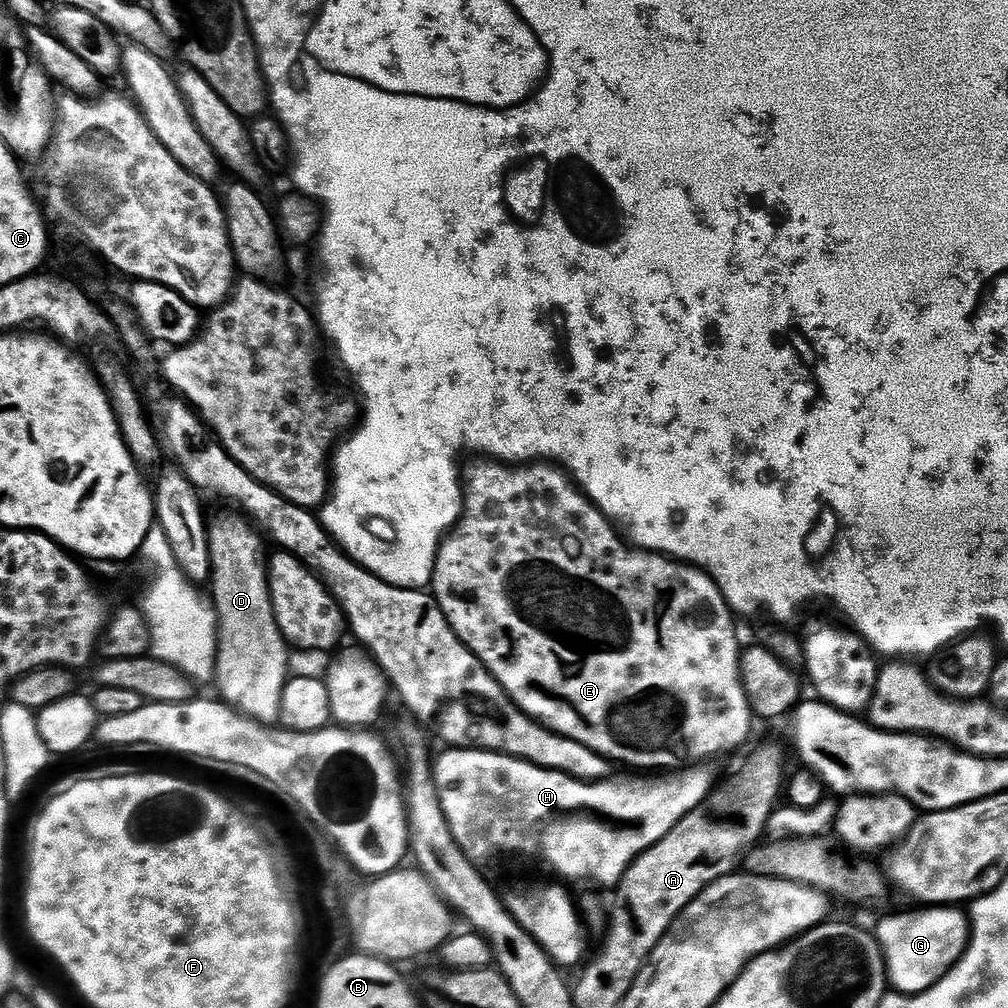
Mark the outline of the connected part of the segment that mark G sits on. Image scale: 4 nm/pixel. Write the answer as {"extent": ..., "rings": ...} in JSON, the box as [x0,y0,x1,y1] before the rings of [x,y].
{"extent":[875,906,971,995],"rings":[[[928,906],[884,919],[875,936],[884,952],[891,987],[903,995],[926,991],[944,977],[965,953],[971,937],[969,917],[954,906]]]}

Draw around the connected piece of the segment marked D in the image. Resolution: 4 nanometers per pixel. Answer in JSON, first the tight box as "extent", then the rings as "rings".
{"extent":[207,520,290,726],"rings":[[[216,520],[207,525],[212,584],[210,600],[219,621],[214,680],[220,683],[220,692],[225,696],[221,697],[231,707],[261,724],[272,726],[279,721],[280,703],[290,676],[290,648],[272,609],[270,568],[266,556],[264,560],[261,533],[249,524],[244,520]]]}

